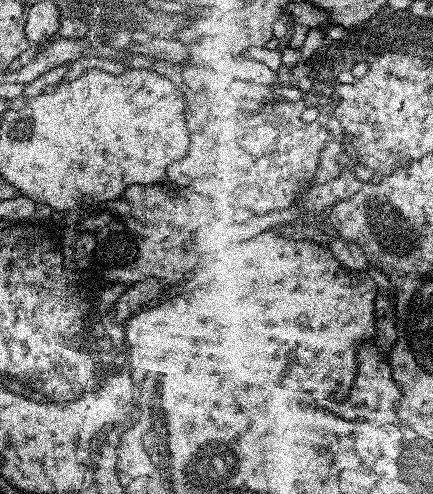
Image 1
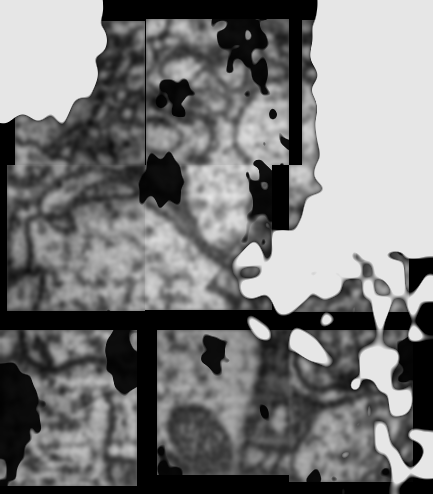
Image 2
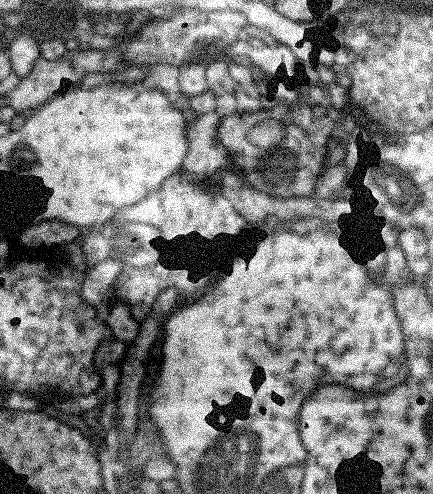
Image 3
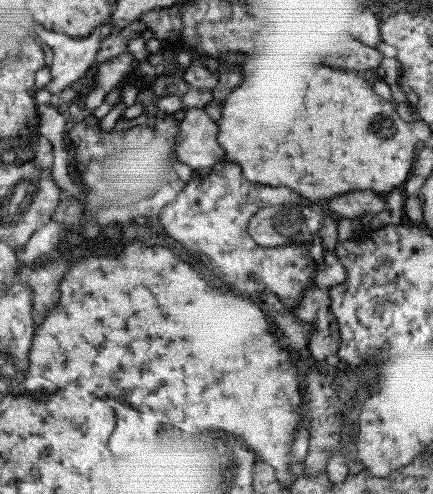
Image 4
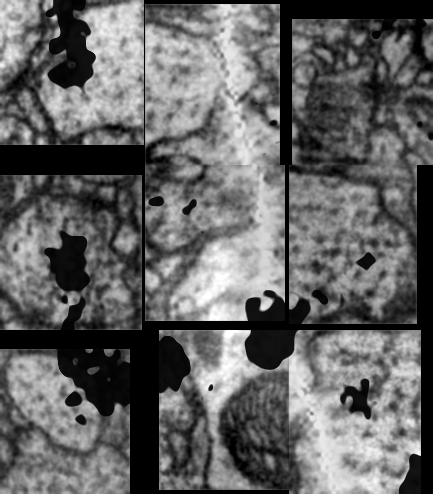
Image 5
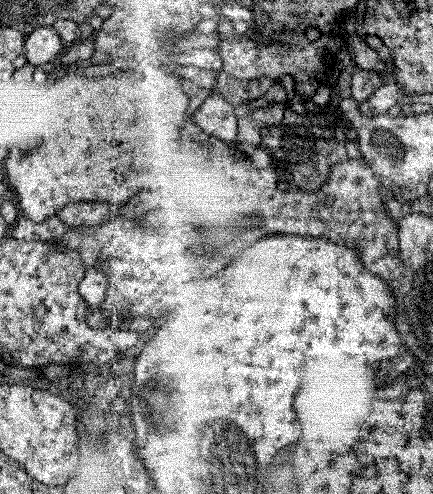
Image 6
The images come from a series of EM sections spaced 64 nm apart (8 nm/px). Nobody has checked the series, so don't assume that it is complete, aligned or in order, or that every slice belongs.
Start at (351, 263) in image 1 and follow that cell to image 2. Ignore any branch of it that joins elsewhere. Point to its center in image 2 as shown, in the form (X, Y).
(64, 194)

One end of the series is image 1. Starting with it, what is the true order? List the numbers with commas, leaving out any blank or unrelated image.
1, 2, 3, 4, 5, 6

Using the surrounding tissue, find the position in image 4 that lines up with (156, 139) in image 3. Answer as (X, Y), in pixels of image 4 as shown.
(242, 125)

